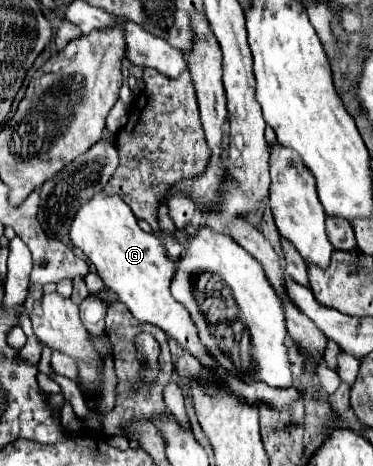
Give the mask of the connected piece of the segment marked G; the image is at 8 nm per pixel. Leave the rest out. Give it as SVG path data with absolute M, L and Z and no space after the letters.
M97 192L89 204L77 210L69 230L69 238L71 244L77 246L95 266L95 270L101 272L103 282L117 294L119 302L123 302L139 322L161 328L167 338L173 338L177 342L179 348L193 354L205 370L215 370L217 362L199 340L189 312L169 292L177 262L167 256L165 246L159 238L155 238L155 234L147 234L139 228L131 208L119 196Z

